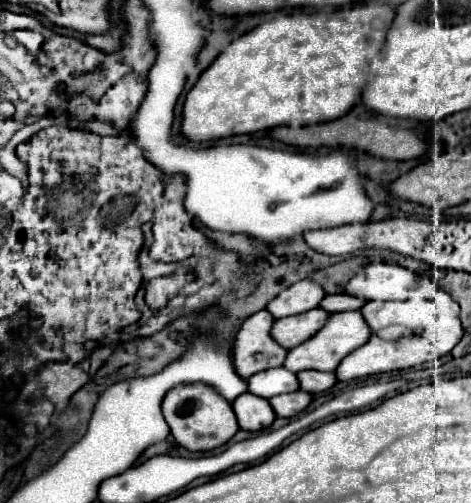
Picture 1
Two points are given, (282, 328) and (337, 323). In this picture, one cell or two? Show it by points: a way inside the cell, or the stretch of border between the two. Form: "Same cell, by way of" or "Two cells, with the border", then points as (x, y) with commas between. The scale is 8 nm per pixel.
Two cells, with the border (288, 350), (301, 345), (301, 343), (313, 337), (325, 325), (326, 318), (329, 318), (330, 314)

